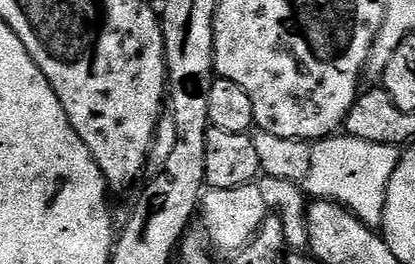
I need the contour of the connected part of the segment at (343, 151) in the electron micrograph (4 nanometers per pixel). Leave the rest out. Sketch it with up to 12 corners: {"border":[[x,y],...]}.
{"border":[[336,133],[301,182],[378,228],[399,147]]}

